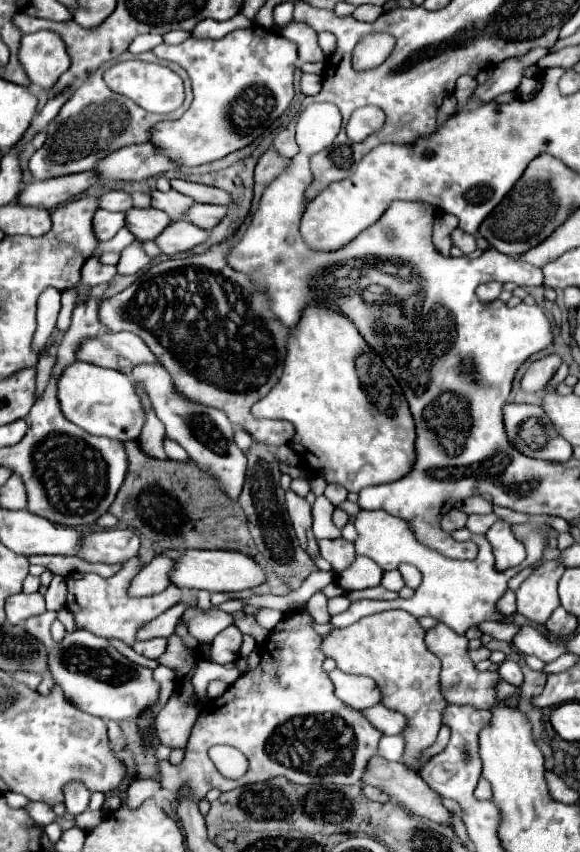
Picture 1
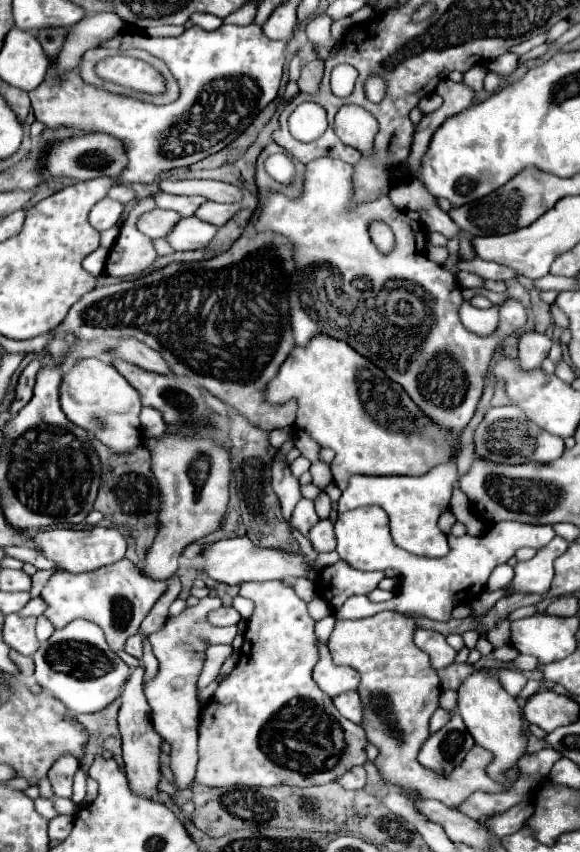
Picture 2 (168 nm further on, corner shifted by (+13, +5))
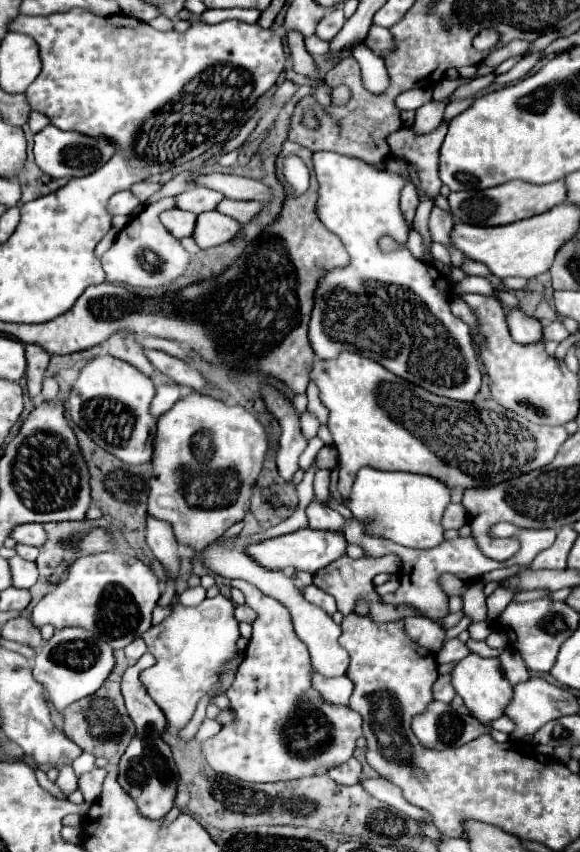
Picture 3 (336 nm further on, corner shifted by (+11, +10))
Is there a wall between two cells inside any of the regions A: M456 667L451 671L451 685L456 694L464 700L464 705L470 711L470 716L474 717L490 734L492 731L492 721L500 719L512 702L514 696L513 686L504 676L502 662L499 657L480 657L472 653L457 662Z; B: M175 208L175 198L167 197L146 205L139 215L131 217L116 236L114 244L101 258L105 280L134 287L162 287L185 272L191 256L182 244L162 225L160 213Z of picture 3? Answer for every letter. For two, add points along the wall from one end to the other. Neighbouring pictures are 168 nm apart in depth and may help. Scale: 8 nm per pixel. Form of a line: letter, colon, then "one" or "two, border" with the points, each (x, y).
A: one
B: one

